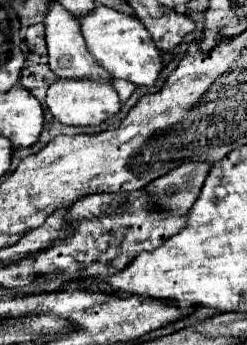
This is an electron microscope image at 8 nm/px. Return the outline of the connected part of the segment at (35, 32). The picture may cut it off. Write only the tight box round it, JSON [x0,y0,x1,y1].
[26,24,46,56]

